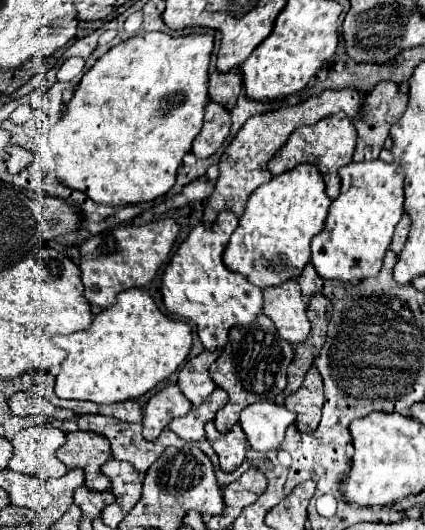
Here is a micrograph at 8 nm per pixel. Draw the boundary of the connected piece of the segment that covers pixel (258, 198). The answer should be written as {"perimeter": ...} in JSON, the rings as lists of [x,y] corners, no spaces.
{"perimeter":[[[302,163],[266,185],[248,199],[240,225],[224,251],[224,265],[248,277],[260,289],[296,279],[310,261],[310,241],[324,229],[332,199],[326,195],[322,173],[312,163]]]}

